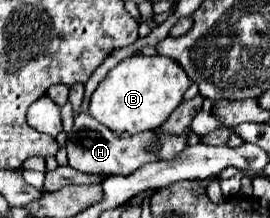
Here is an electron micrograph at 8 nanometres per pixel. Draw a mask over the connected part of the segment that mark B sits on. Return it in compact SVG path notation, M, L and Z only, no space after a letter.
M133 55L133 57L123 59L117 67L113 67L107 73L107 77L99 83L99 87L91 95L89 115L117 133L121 133L121 131L137 133L139 129L157 129L165 123L165 119L173 113L173 109L183 101L183 93L189 89L189 85L191 85L191 79L185 75L185 69L181 69L181 65L177 61L173 61L171 57Z

